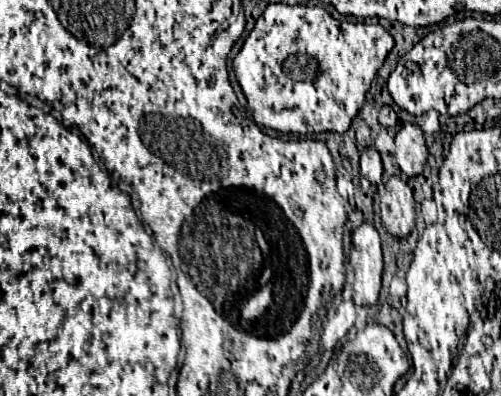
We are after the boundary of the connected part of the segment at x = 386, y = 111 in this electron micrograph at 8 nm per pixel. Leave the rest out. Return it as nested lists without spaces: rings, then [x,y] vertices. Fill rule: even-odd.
[[[383,106],[379,110],[379,124],[385,126],[385,128],[397,126],[397,114],[395,114],[395,110],[391,106]]]

